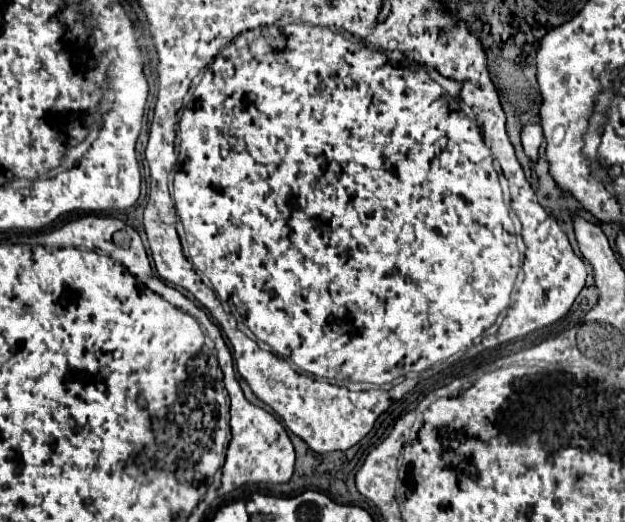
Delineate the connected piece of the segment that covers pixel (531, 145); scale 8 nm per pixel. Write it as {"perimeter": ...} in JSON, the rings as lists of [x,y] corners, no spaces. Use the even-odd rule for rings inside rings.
{"perimeter":[[[531,124],[531,126],[525,126],[523,132],[521,132],[521,142],[523,142],[523,148],[525,148],[525,154],[531,158],[531,160],[537,160],[537,150],[543,142],[543,134],[541,134],[541,128],[537,124]]]}

